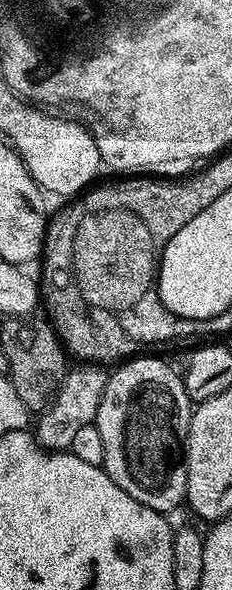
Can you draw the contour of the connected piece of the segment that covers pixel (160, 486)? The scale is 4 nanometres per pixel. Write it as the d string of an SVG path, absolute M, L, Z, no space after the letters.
M139 357L128 359L118 366L107 378L107 386L105 387L105 395L101 395L101 407L97 407L97 415L94 419L94 425L97 431L101 431L101 444L105 447L105 459L102 468L107 470L107 474L113 479L113 483L117 483L117 487L121 487L121 491L125 491L129 495L133 495L133 499L137 499L137 503L141 503L150 509L156 509L161 514L170 514L170 509L175 509L180 504L184 504L187 496L187 463L185 460L185 442L187 432L191 426L191 414L193 412L193 402L189 399L189 395L183 386L183 378L178 372L174 373L169 366L163 361L158 361L155 357Z

